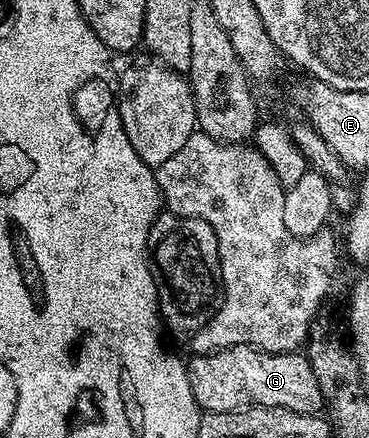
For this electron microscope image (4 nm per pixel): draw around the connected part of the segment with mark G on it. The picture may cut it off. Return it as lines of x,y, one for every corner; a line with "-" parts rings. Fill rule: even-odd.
243,346
228,347
209,355
193,355
190,360
187,370
191,389
202,412
239,411
243,407
286,407
295,413
316,415
324,408
325,398
319,389
319,381
315,381
315,373
304,354
258,351
256,347

